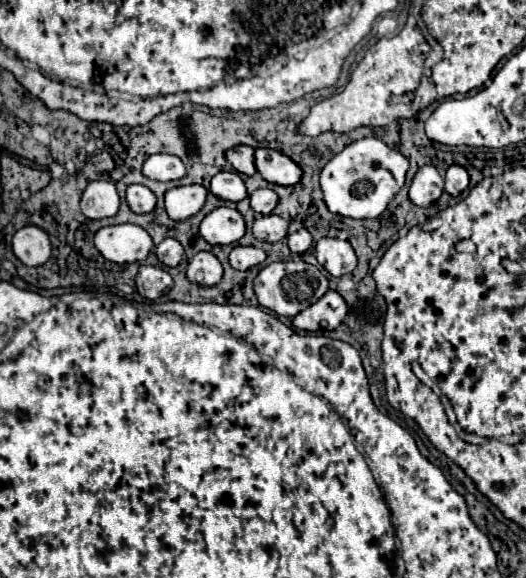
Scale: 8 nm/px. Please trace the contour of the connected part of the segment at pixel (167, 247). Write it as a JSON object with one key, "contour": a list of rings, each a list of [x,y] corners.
{"contour":[[[165,238],[155,248],[155,254],[165,266],[177,266],[181,262],[181,258],[183,258],[183,246],[175,238]]]}

